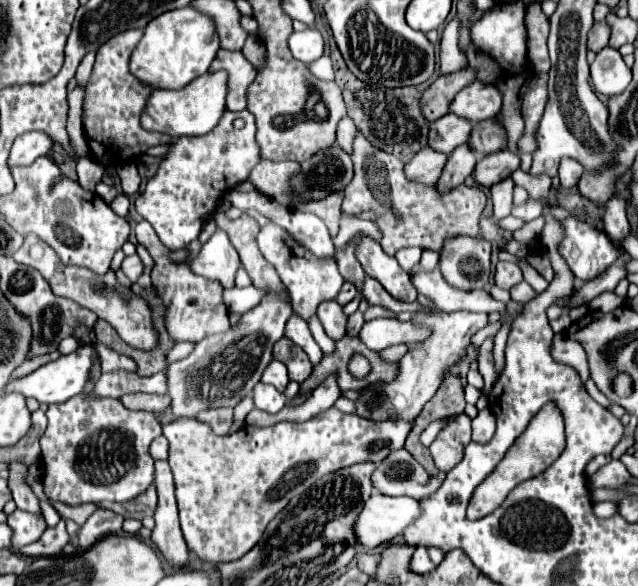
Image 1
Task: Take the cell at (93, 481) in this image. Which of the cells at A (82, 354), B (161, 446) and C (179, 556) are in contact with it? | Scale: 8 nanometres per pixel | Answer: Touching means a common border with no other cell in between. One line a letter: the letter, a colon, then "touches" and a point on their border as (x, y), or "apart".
A: touches (84, 390)
B: touches (149, 447)
C: touches (154, 472)

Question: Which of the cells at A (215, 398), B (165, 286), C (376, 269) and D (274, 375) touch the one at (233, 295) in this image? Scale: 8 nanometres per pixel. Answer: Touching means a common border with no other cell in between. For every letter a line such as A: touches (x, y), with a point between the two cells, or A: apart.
A: touches (252, 308)
B: touches (223, 302)
C: apart
D: apart

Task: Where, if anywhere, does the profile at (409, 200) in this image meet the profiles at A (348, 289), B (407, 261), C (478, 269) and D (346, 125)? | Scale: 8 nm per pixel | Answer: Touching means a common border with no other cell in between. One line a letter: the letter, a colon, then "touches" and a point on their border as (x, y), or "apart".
A: apart
B: touches (408, 246)
C: touches (457, 237)
D: touches (352, 141)

